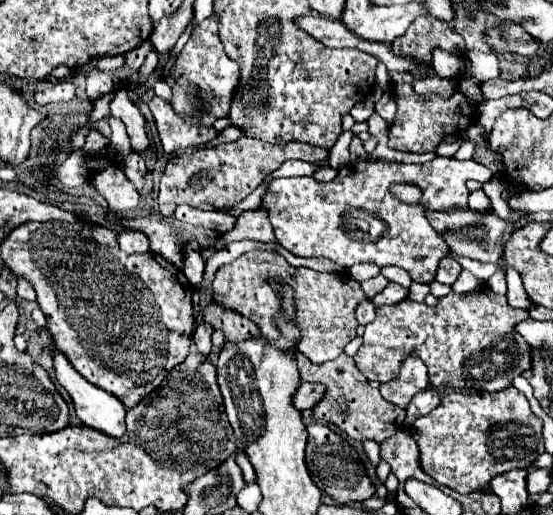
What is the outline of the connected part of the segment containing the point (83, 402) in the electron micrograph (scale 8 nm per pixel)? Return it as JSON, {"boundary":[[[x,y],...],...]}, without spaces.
{"boundary":[[[52,344],[50,346],[50,352],[52,352],[52,362],[54,362],[54,374],[56,374],[56,380],[62,388],[66,388],[66,392],[70,394],[72,402],[74,402],[74,410],[76,410],[76,416],[82,420],[82,424],[90,426],[90,428],[96,428],[108,436],[114,436],[114,438],[120,438],[124,432],[126,432],[126,426],[124,426],[124,414],[126,414],[126,408],[122,406],[122,402],[118,398],[114,398],[114,394],[90,384],[86,378],[82,378],[82,374],[78,374],[74,370],[74,366],[70,366],[70,360]]]}

